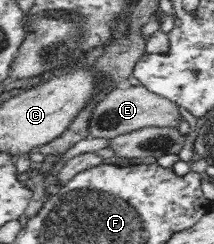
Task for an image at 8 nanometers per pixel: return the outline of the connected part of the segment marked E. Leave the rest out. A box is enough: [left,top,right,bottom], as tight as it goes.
[88,85,182,139]

